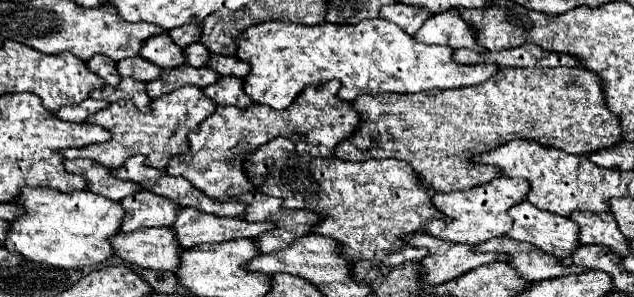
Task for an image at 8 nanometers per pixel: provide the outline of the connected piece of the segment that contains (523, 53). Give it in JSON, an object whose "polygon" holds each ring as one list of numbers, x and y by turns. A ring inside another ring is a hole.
{"polygon":[[523,44,517,48,507,48,491,52,489,60,497,66,533,66,533,68,553,68,553,66,577,66,573,56,547,52,537,44]]}

